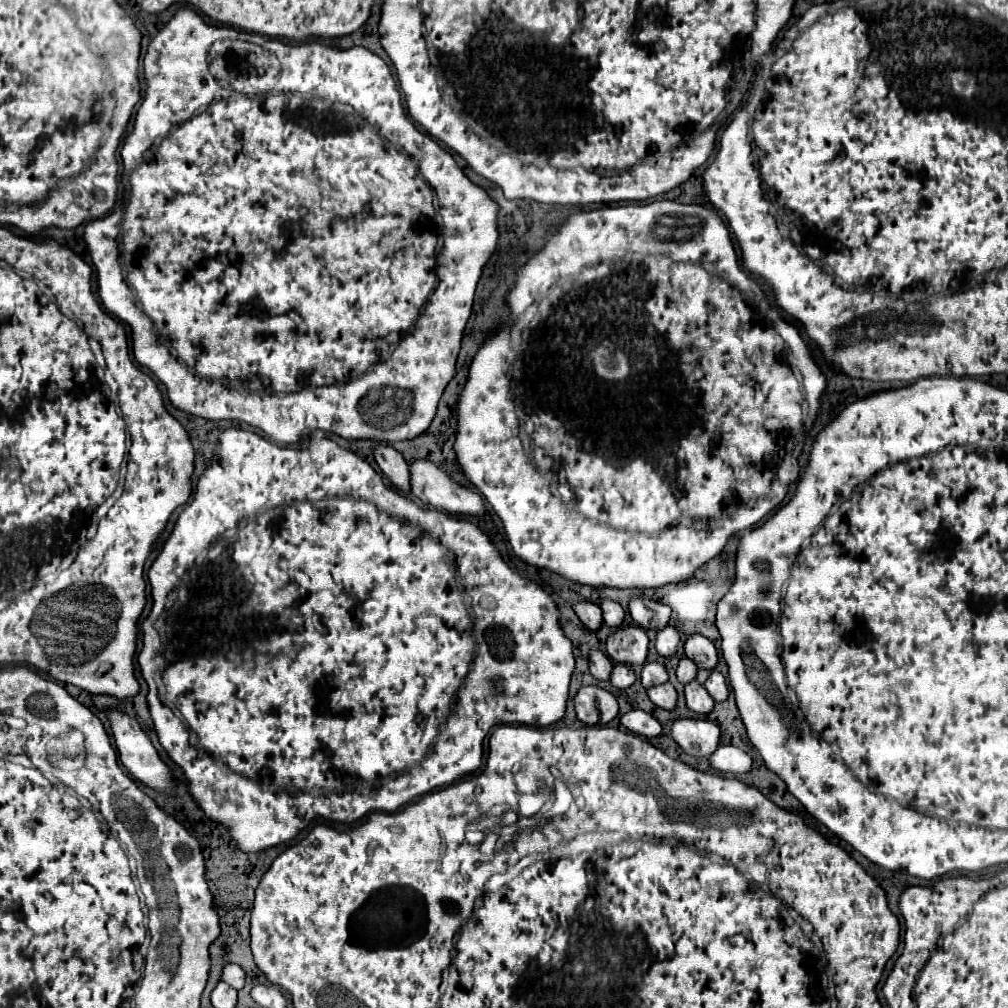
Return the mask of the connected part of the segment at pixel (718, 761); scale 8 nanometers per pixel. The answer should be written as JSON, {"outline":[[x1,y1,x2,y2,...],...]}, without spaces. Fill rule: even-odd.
{"outline":[[721,745,719,751,713,753,709,763,711,763,711,767,715,767,727,775,747,773,751,769,751,757,743,749,731,747,731,745]]}

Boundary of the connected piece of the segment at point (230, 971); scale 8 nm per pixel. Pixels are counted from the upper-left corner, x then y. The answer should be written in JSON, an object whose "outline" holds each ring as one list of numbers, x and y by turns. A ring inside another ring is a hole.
{"outline":[[225,965,223,967,223,981,235,989,243,989,245,985,245,971,239,965]]}

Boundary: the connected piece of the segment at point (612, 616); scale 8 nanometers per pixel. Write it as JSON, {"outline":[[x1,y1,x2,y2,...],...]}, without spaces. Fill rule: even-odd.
{"outline":[[603,601,601,609,603,609,603,621,609,627,621,627,623,625,623,621,625,621,625,609,617,601]]}

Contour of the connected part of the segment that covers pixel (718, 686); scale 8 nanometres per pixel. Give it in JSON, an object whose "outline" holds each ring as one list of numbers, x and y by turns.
{"outline":[[715,669,711,671,707,683,705,683,705,689,709,691,709,695,715,699,715,703,723,703,727,697,729,697,729,687,727,687,727,681,725,677]]}

